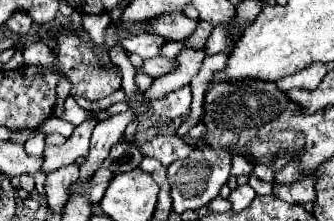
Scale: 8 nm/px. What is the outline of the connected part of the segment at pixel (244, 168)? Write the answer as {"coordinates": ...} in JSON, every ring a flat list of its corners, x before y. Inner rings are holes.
{"coordinates":[[235,156,235,160,233,160,233,168,231,168,231,176,251,174,253,168,255,168,255,162,251,160,251,156]]}

